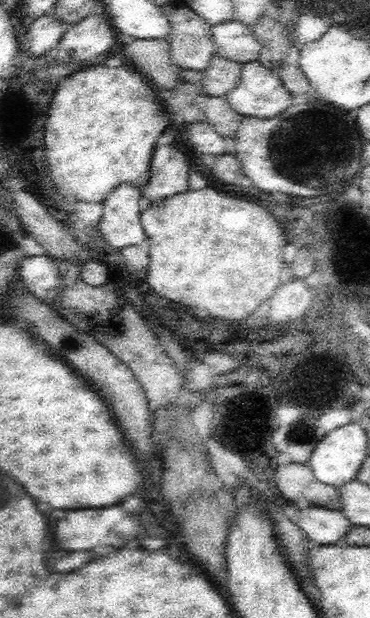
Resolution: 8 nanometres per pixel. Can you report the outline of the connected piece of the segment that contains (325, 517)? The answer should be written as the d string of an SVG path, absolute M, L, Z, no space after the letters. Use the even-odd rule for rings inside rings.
M307 506L293 516L305 536L317 544L335 544L347 536L351 524L347 522L343 510L329 510L321 506Z

